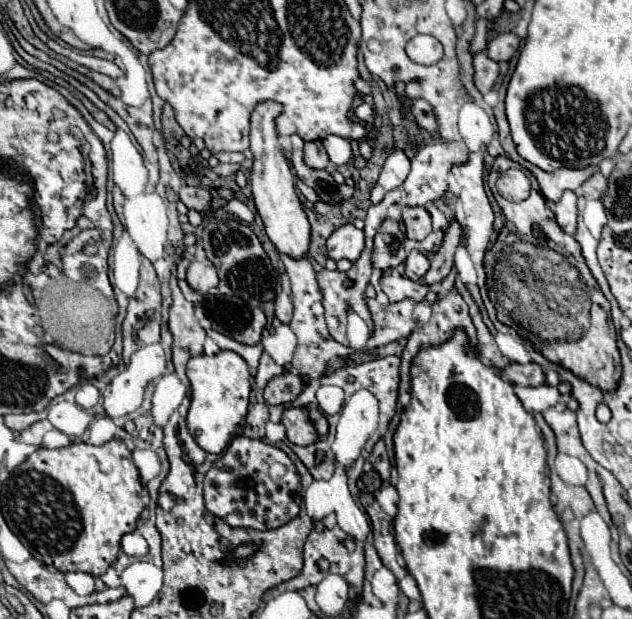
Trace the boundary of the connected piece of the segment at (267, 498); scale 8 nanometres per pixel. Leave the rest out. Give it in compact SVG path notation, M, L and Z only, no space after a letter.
M239 435L205 475L205 507L231 527L275 529L299 513L301 481L293 461L285 451L261 439Z

